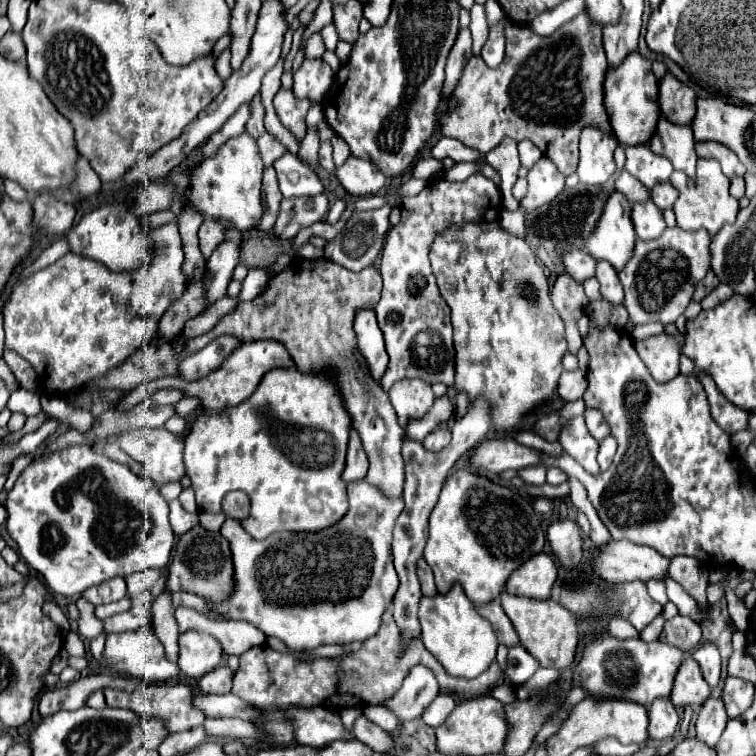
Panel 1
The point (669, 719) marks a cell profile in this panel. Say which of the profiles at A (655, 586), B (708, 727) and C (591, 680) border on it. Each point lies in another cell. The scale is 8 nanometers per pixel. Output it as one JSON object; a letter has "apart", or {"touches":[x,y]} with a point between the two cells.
{"A":"apart","B":"apart","C":{"touches":[657,698]}}

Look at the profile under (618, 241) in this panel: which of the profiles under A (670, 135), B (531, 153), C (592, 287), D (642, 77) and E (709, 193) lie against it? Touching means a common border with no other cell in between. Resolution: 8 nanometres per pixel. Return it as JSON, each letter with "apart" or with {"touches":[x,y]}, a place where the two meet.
{"A":"apart","B":"apart","C":"apart","D":"apart","E":"apart"}

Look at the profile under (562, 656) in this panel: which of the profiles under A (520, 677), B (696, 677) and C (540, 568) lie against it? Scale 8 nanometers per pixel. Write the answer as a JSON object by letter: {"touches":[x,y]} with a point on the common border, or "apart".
{"A":{"touches":[530,654]},"B":"apart","C":{"touches":[526,596]}}

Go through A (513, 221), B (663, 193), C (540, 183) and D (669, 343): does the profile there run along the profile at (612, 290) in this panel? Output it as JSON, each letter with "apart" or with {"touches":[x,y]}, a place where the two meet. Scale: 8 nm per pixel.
{"A":"apart","B":"apart","C":"apart","D":"apart"}

